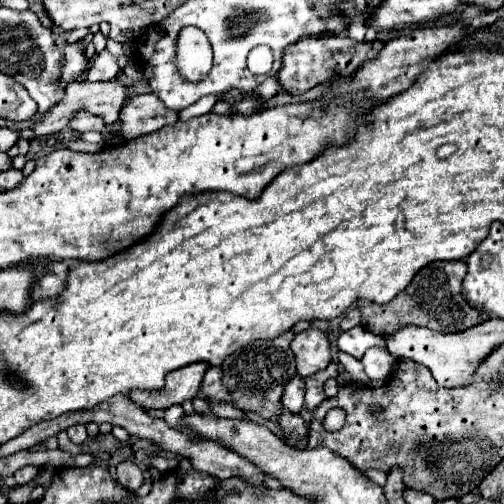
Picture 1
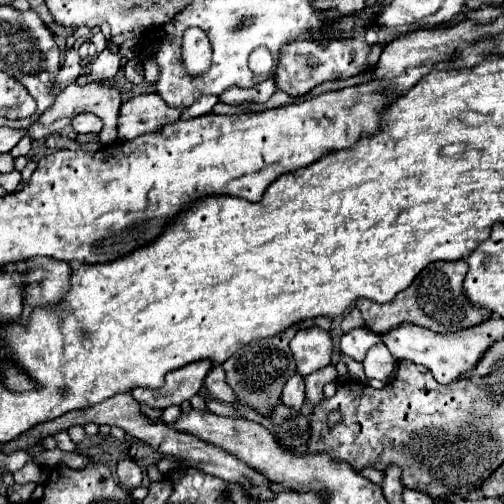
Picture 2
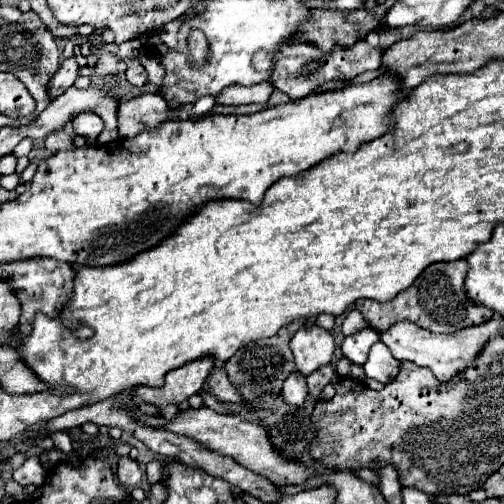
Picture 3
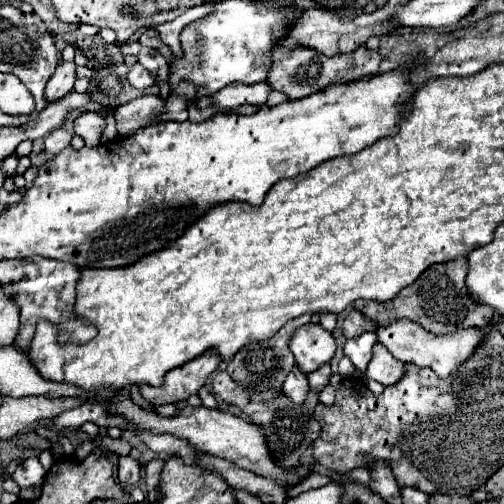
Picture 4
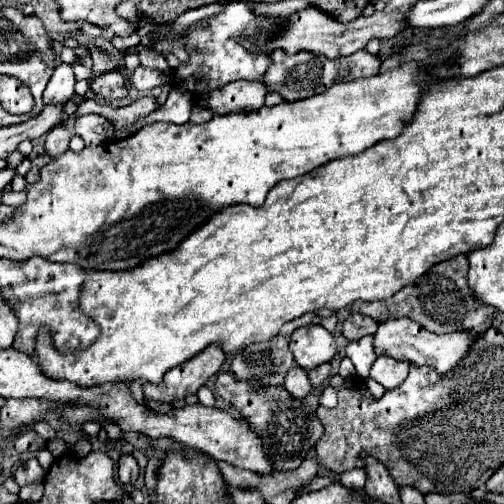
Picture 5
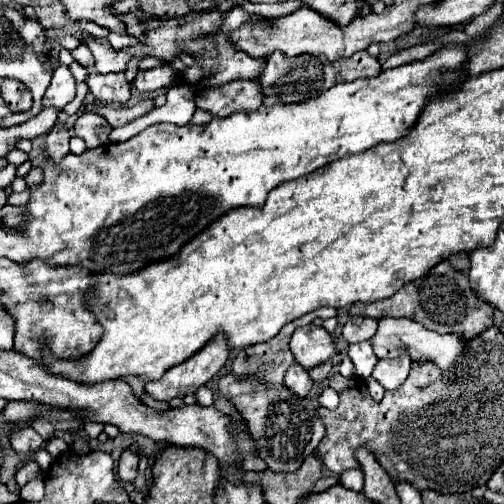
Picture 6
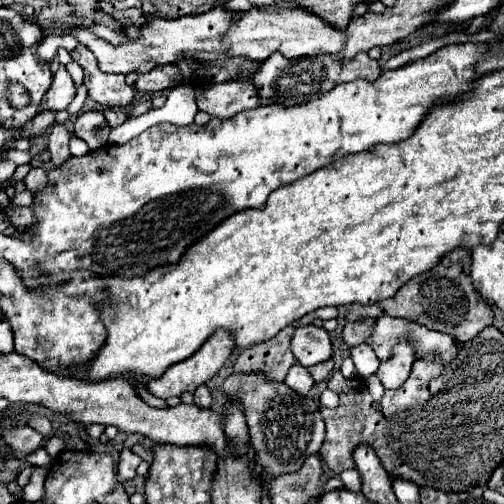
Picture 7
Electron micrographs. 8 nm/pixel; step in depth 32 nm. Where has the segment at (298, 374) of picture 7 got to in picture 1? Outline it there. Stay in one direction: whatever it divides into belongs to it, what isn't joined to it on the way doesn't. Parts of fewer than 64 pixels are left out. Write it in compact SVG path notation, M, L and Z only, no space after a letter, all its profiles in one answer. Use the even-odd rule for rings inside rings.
M294 376L286 388L284 388L284 396L282 396L282 406L288 408L290 412L298 414L300 408L304 404L304 380L300 376Z

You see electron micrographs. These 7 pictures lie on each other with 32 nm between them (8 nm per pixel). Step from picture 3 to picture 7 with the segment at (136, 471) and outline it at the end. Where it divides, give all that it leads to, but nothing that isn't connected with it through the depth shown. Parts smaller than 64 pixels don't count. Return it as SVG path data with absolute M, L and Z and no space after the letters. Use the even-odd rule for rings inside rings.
M124 448L120 452L120 460L118 460L118 476L120 476L120 480L134 478L138 464L140 464L140 456L136 456L130 448Z

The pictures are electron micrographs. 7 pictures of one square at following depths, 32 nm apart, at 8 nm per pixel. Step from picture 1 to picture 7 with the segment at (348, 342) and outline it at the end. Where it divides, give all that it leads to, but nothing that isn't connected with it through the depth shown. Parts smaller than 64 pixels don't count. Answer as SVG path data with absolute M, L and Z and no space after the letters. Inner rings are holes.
M358 344L354 348L350 348L350 356L356 364L356 370L360 376L370 376L376 372L376 368L380 366L380 360L374 356L374 350L368 344Z

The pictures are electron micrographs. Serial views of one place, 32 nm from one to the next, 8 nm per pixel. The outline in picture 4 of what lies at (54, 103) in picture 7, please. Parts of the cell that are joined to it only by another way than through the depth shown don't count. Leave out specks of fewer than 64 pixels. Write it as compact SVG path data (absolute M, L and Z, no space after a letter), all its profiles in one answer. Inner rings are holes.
M62 62L62 64L56 68L56 72L54 72L54 76L48 80L46 92L44 92L44 96L46 96L48 102L56 102L56 100L64 98L68 92L72 92L74 82L76 82L76 72L74 72L74 68L76 68L74 62Z

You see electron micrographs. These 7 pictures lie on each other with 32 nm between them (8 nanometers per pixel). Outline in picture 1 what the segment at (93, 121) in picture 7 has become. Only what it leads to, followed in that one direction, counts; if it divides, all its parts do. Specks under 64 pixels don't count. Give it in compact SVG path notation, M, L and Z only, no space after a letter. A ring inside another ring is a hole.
M76 112L76 116L72 118L70 126L72 126L72 130L76 130L76 132L90 132L90 130L102 132L104 120L100 120L100 116L88 114L88 112Z

